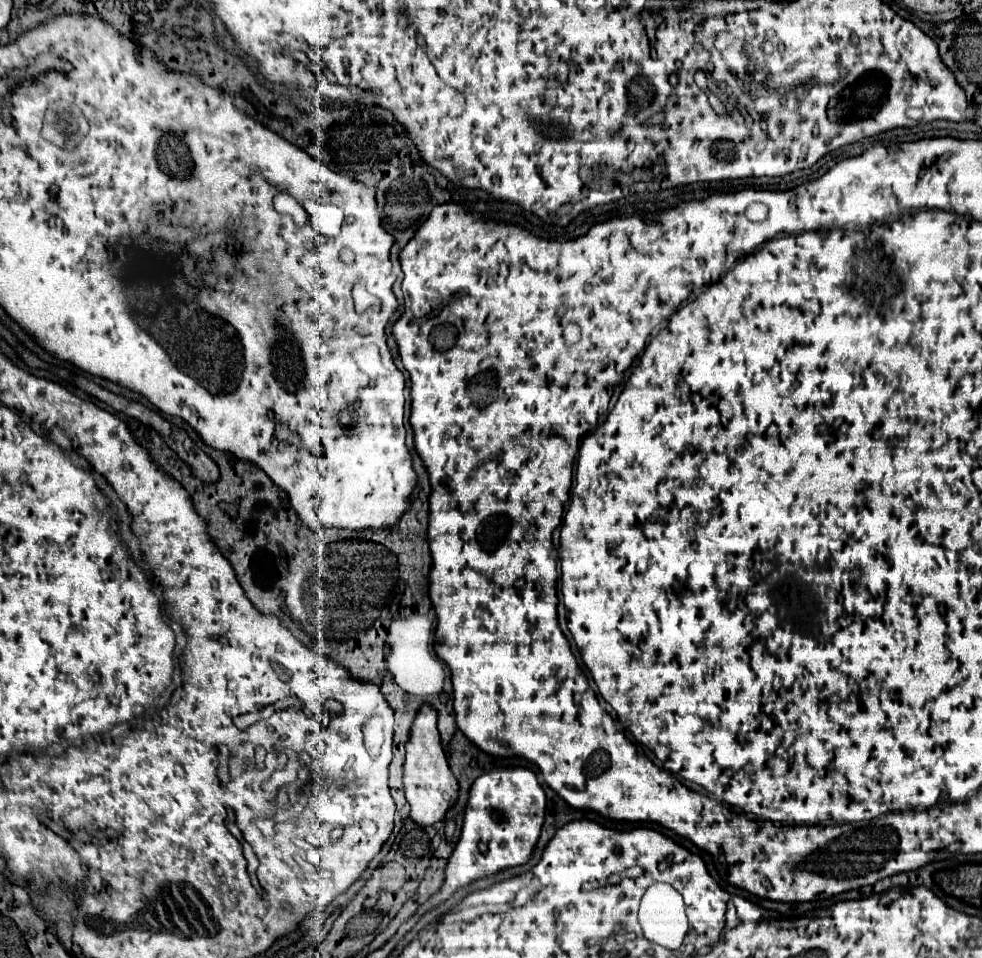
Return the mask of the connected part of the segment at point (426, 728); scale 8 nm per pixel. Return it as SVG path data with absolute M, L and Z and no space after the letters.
M424 705L414 719L410 741L406 745L406 763L404 763L404 789L406 789L406 799L410 803L410 815L416 825L420 827L432 827L438 825L446 811L454 805L458 799L458 781L452 775L448 767L446 753L440 745L440 735L436 729L438 715L432 707Z

